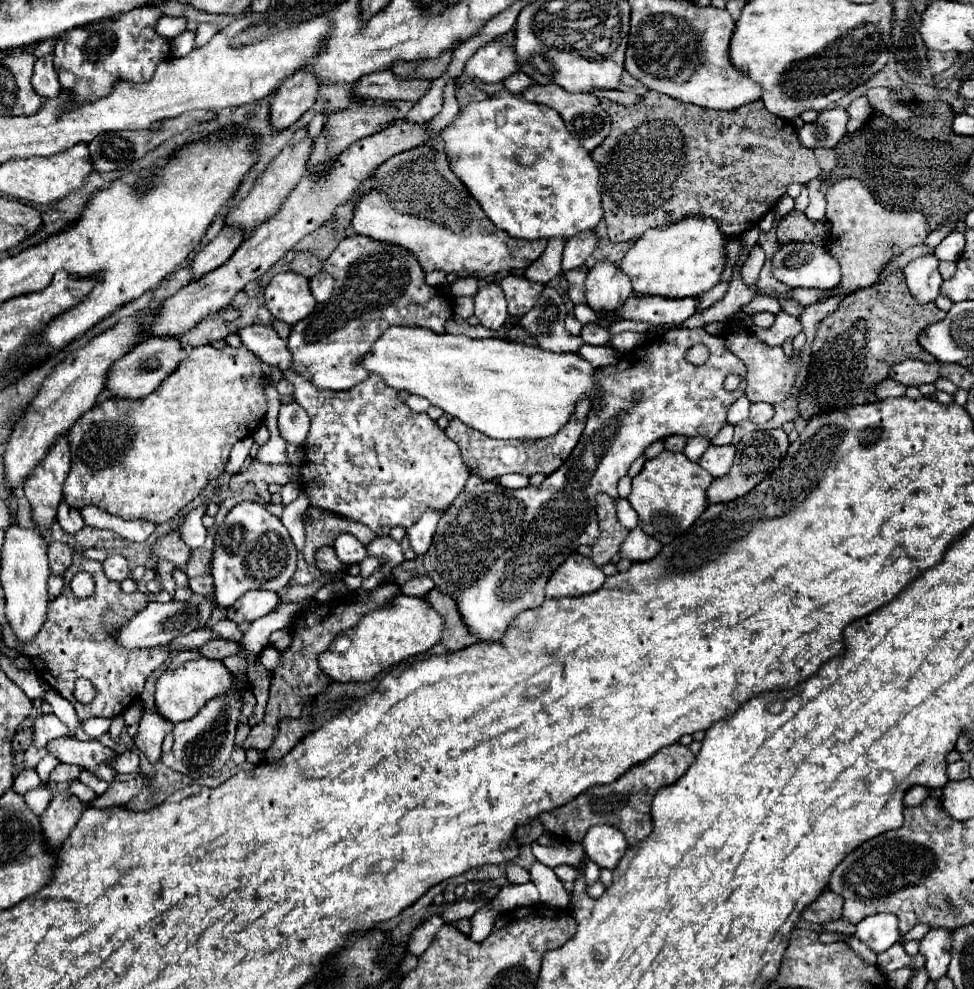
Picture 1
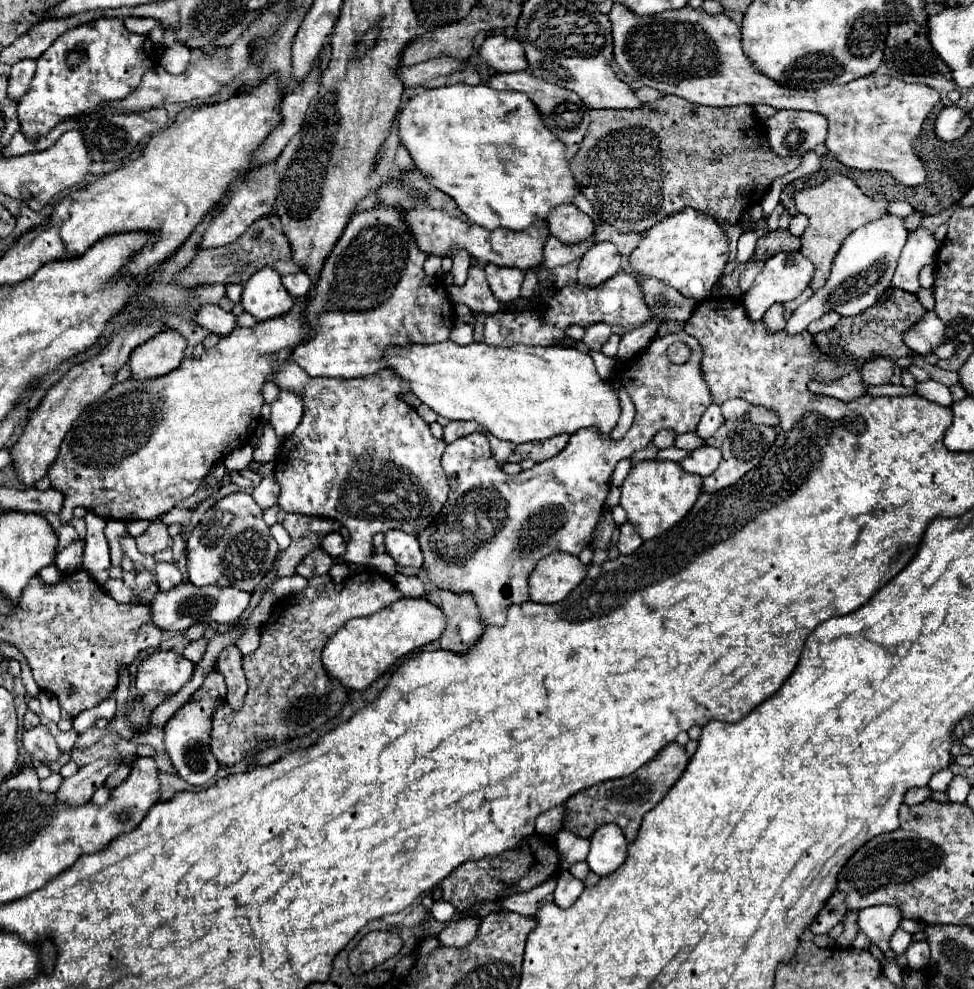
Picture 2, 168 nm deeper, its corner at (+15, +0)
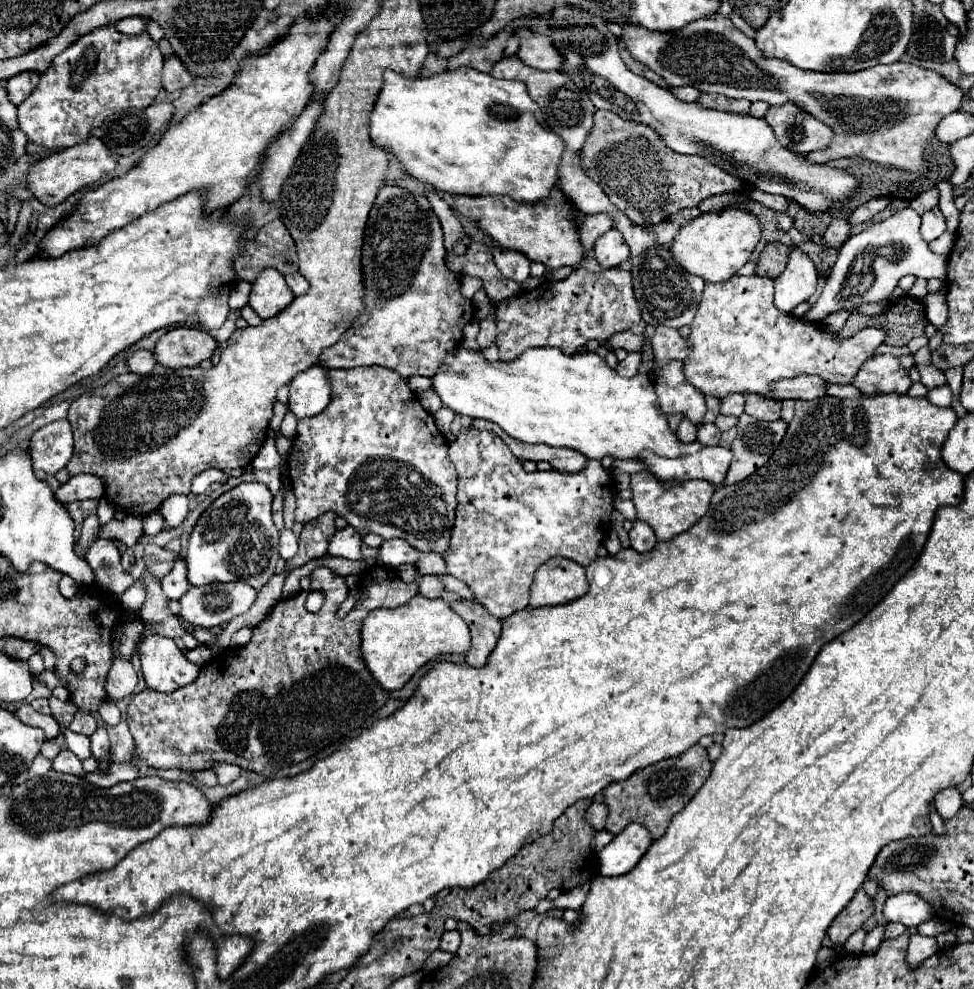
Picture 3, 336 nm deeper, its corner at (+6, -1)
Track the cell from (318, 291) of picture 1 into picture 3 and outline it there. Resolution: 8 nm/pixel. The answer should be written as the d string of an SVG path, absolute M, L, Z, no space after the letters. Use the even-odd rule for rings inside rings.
M290 273L290 275L286 275L284 277L286 279L286 283L288 283L288 287L290 287L290 291L294 293L294 295L304 295L306 291L308 291L308 281L300 275L300 273Z

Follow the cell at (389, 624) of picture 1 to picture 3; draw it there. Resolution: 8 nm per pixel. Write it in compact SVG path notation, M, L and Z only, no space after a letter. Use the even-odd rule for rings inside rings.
M420 593L398 609L376 609L362 625L362 659L372 677L388 691L402 689L412 675L438 655L466 655L470 633L464 619L444 599L426 599Z

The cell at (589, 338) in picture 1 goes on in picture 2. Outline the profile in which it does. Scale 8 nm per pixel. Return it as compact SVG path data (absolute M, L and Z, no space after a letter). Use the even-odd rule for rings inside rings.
M593 324L585 330L585 336L583 336L583 342L587 344L589 350L601 350L603 342L611 336L613 328L609 324Z

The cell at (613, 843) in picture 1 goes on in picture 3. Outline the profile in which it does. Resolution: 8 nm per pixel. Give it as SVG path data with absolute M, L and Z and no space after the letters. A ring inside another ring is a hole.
M632 823L618 833L602 851L598 851L598 871L606 877L626 875L632 871L646 849L652 845L650 831L644 825Z

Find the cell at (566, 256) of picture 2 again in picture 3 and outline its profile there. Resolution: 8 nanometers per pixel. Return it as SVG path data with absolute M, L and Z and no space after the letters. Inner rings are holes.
M594 213L594 215L584 215L584 223L580 225L580 239L586 251L590 251L596 243L596 239L606 233L614 225L610 213Z

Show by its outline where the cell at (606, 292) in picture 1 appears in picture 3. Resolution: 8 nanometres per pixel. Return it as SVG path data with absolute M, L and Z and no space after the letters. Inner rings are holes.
M610 229L606 235L598 237L594 249L592 249L594 257L598 259L598 263L604 269L612 269L612 267L620 267L626 259L628 259L628 245L622 237L622 233L618 233L616 229Z

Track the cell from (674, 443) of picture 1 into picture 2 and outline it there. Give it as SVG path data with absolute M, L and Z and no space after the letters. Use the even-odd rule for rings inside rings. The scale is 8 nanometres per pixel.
M689 432L689 434L679 434L679 436L675 438L675 444L673 444L673 446L685 448L685 450L695 450L695 448L703 446L703 440L697 438L695 432Z

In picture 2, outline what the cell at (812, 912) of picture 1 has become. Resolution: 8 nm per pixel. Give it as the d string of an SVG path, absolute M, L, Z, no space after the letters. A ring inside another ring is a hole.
M835 892L835 896L825 902L825 908L819 912L819 916L813 918L809 930L813 934L827 934L837 922L845 918L845 914L847 914L847 906L843 902L843 894Z

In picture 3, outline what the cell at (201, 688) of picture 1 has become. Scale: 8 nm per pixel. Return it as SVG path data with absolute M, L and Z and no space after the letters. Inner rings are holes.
M146 635L138 645L138 655L146 685L154 691L170 693L192 683L200 673L200 667L190 663L170 637Z

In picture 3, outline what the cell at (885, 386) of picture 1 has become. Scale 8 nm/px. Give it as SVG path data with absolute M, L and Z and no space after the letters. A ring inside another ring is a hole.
M800 375L794 379L782 379L774 389L770 391L770 399L784 401L784 399L816 399L824 397L824 381L818 379L816 375Z

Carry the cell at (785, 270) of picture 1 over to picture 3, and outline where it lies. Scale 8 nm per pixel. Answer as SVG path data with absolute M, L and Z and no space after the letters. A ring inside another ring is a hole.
M792 249L784 273L774 281L774 305L780 311L790 313L798 303L808 301L814 295L816 281L818 273L812 259L802 249Z

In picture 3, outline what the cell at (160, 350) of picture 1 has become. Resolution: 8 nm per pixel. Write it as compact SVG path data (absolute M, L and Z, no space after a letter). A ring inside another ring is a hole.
M178 327L168 331L156 345L154 355L160 365L166 367L194 367L204 359L210 359L218 349L218 341L200 329Z

